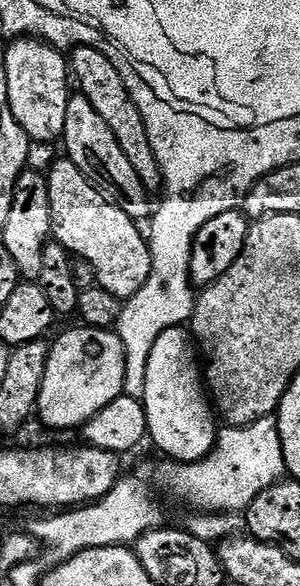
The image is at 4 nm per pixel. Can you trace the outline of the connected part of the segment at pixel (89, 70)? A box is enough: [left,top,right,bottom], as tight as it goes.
[69,48,164,194]

